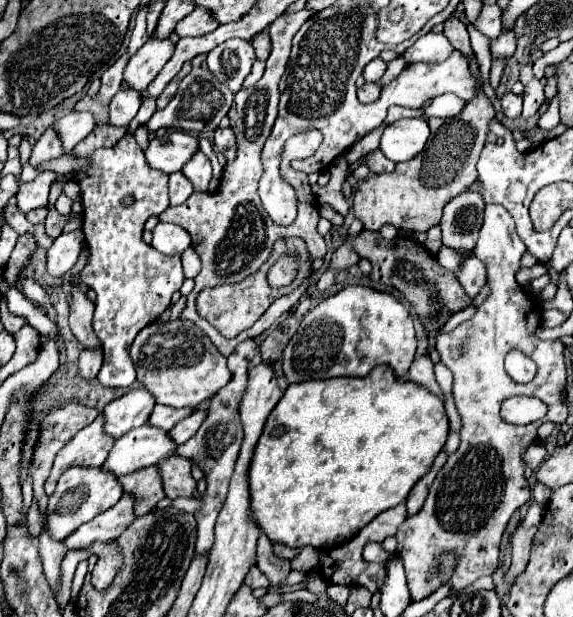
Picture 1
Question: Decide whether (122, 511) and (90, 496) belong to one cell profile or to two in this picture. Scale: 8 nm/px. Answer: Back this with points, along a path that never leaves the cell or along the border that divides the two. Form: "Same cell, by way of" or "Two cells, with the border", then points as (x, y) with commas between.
Two cells, with the border (84, 524), (90, 522), (97, 514), (102, 514), (105, 510), (109, 510), (110, 507), (117, 504), (124, 493)

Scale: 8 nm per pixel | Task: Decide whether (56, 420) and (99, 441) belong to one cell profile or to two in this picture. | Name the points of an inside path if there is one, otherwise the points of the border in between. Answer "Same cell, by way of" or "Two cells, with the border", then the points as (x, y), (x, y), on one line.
Two cells, with the border (50, 497), (45, 494), (44, 485), (51, 473), (57, 454), (77, 435), (77, 432), (89, 426), (100, 413)

